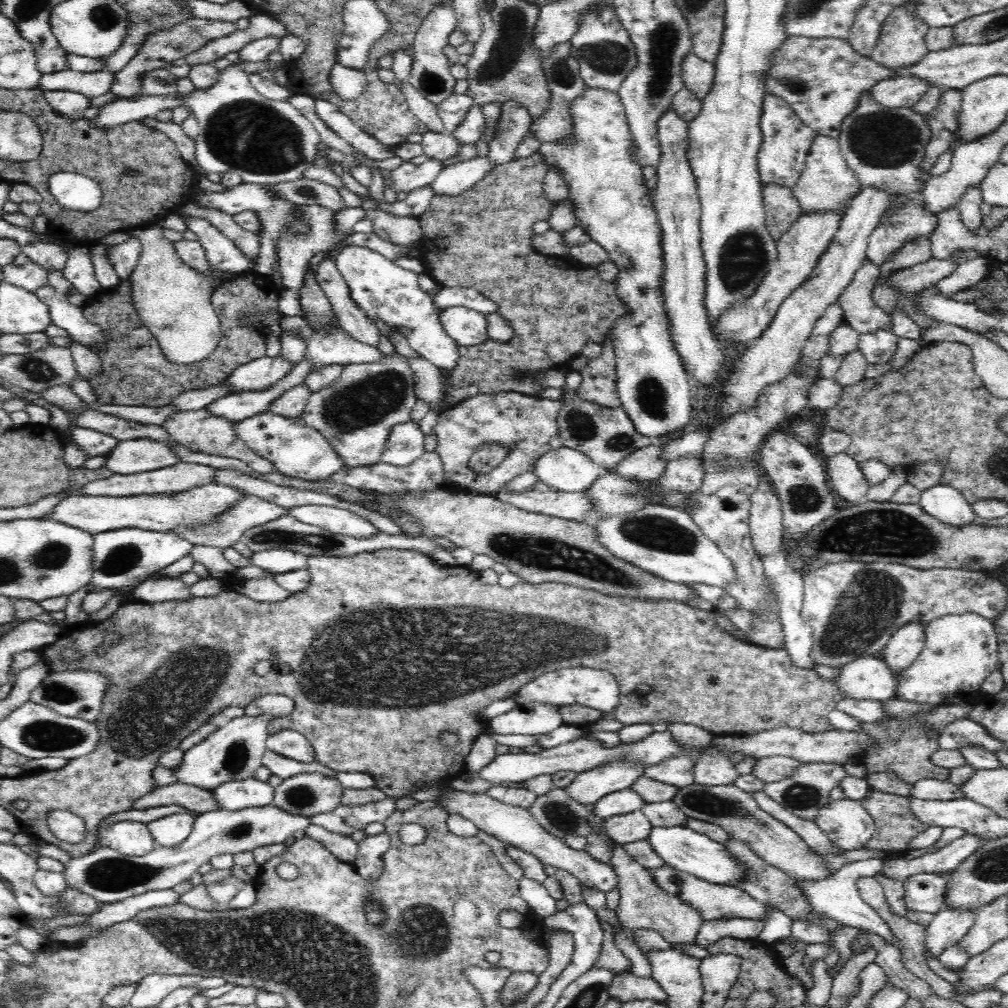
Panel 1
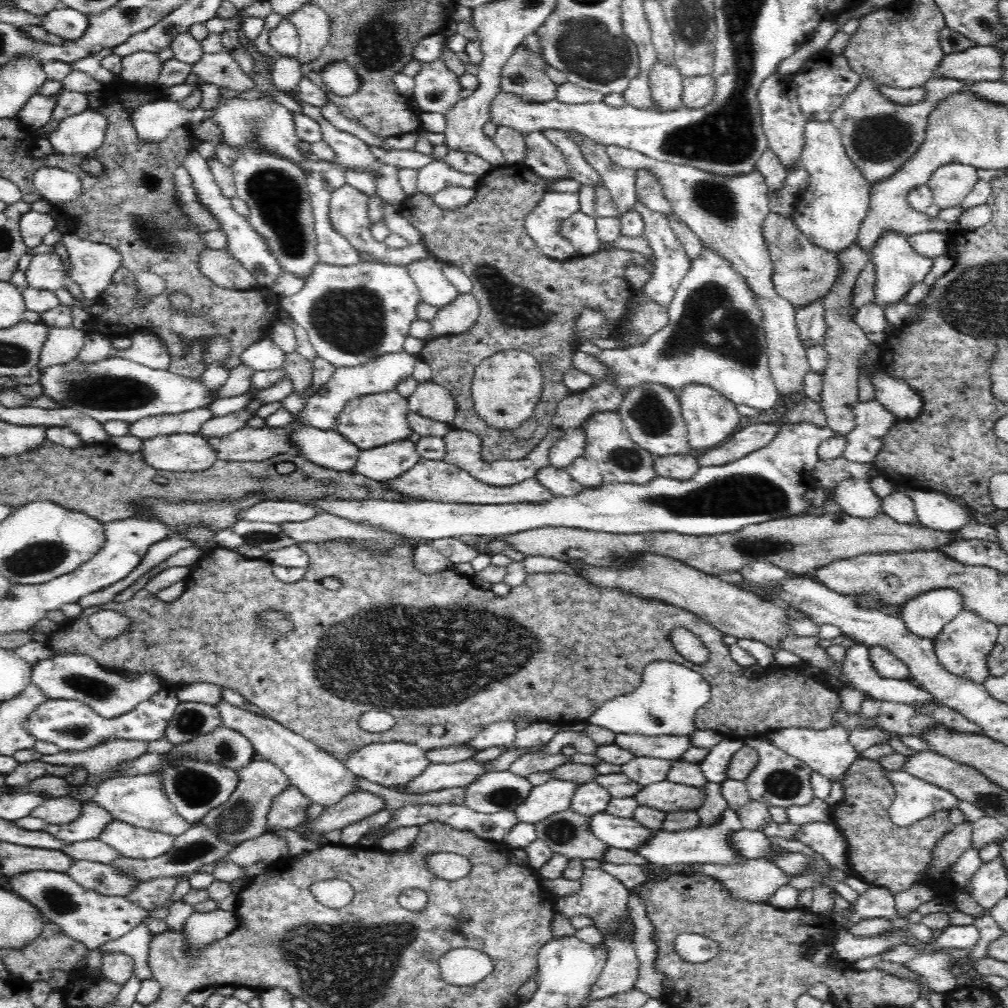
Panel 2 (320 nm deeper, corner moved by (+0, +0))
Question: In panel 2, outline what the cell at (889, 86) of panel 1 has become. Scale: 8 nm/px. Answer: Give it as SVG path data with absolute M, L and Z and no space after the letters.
M975 44L968 50L945 55L932 77L954 77L973 83L998 81L1004 74L1004 56L994 46Z

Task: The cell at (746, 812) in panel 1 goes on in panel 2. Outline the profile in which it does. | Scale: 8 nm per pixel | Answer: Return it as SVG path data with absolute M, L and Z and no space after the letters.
M666 779L643 786L633 797L640 806L649 806L666 813L682 809L696 811L705 799L701 787L673 783Z

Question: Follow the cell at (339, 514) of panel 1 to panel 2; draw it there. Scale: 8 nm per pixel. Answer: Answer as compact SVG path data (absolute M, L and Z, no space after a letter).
M266 499L258 504L249 506L239 514L239 520L248 522L270 522L284 524L284 522L302 522L314 518L317 508L292 501L278 501L278 499Z

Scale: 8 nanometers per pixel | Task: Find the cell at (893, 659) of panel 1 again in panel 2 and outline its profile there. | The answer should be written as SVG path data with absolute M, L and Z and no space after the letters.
M933 588L906 602L902 619L910 633L934 640L964 610L964 597L956 589Z

